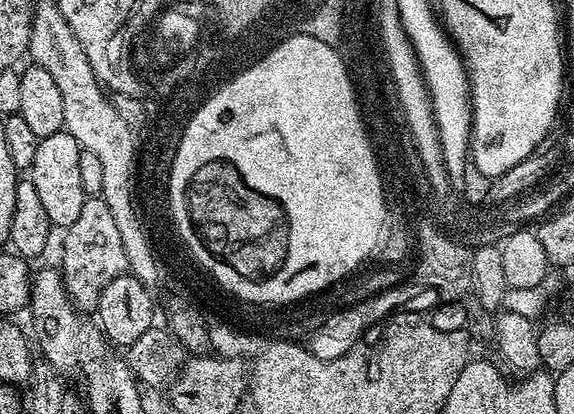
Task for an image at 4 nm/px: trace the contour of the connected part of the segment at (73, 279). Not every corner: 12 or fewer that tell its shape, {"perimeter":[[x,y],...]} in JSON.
{"perimeter":[[85,200],[58,268],[72,302],[95,310],[129,272],[110,207]]}

